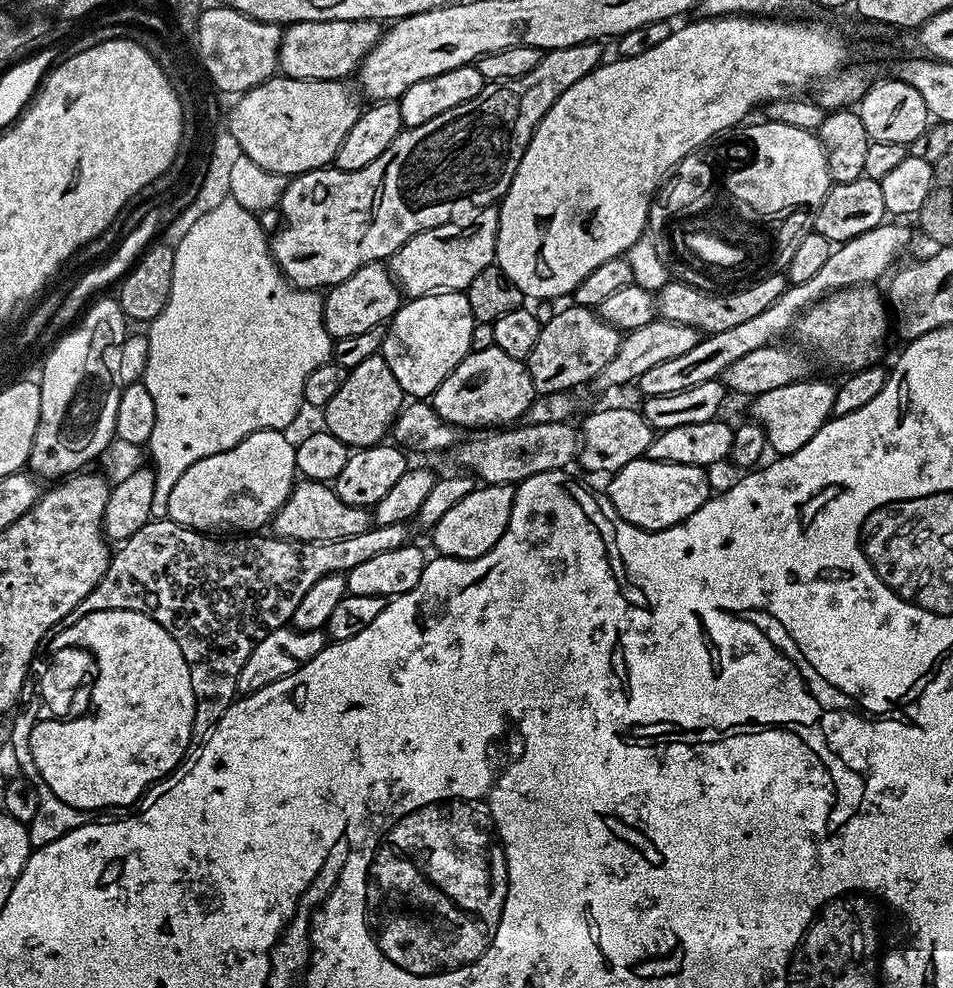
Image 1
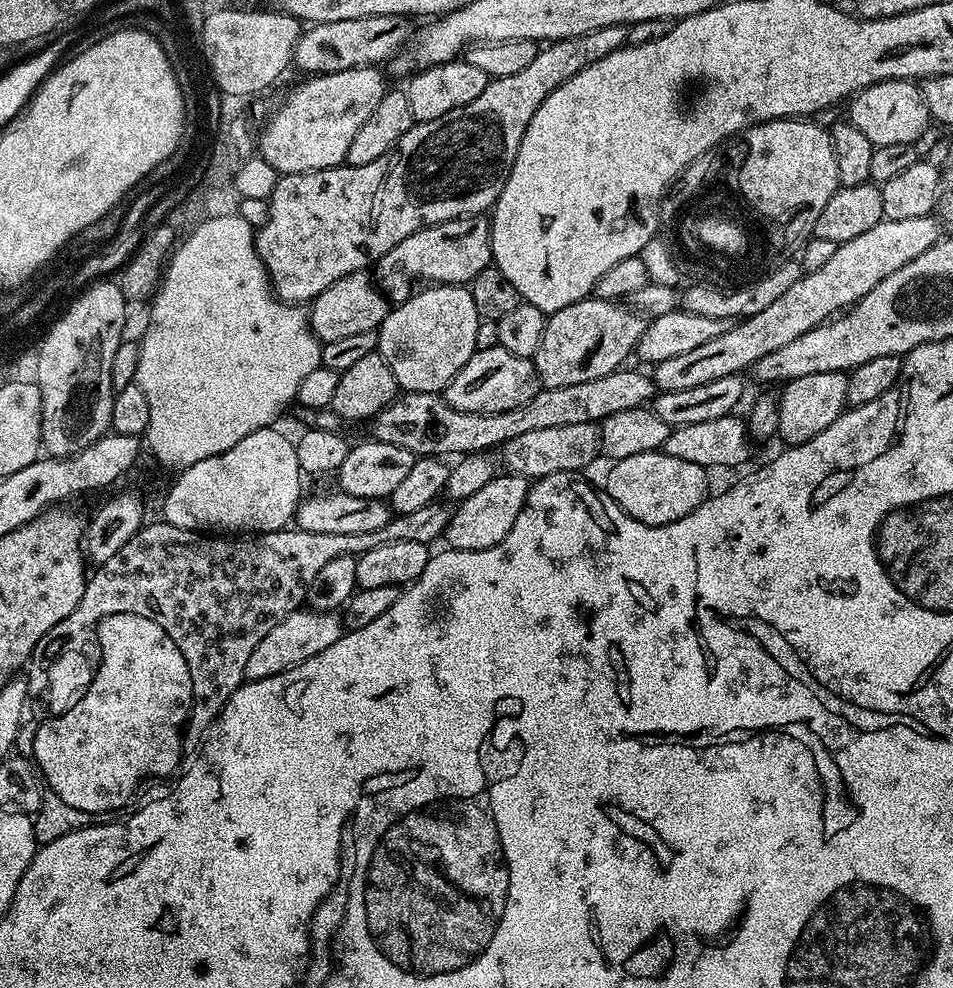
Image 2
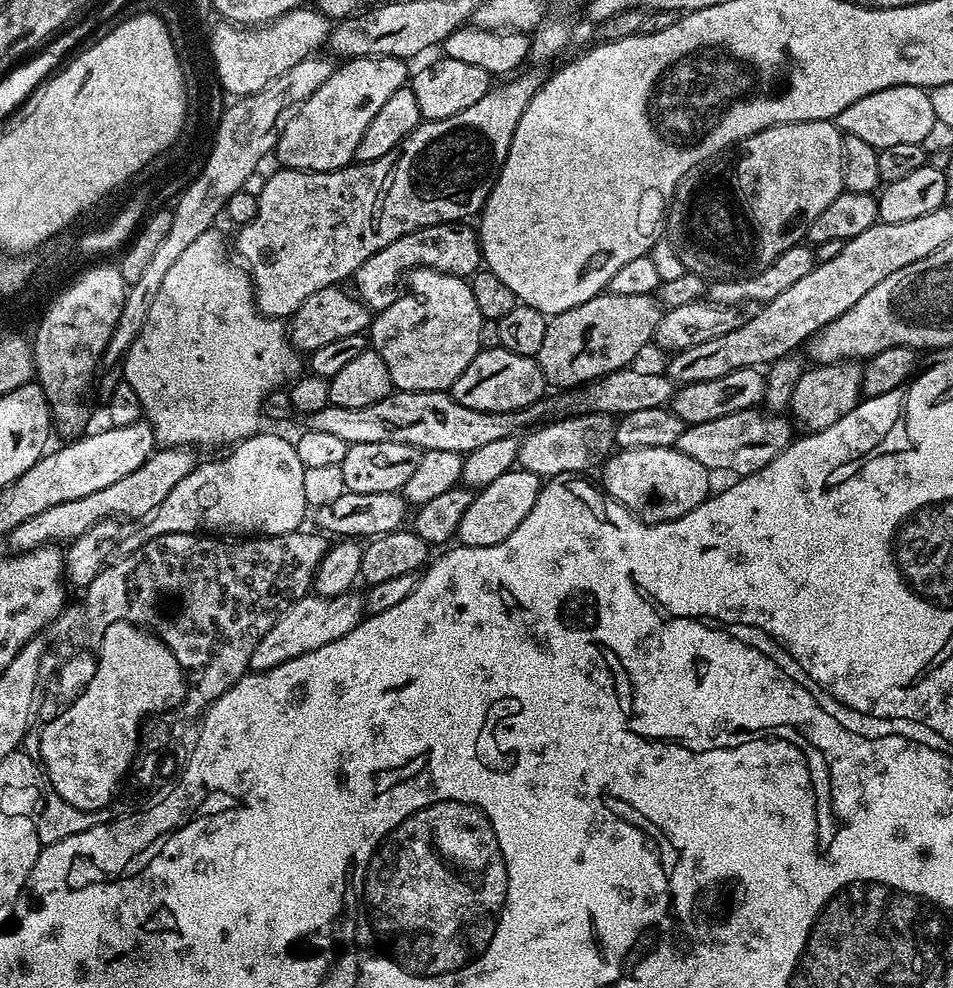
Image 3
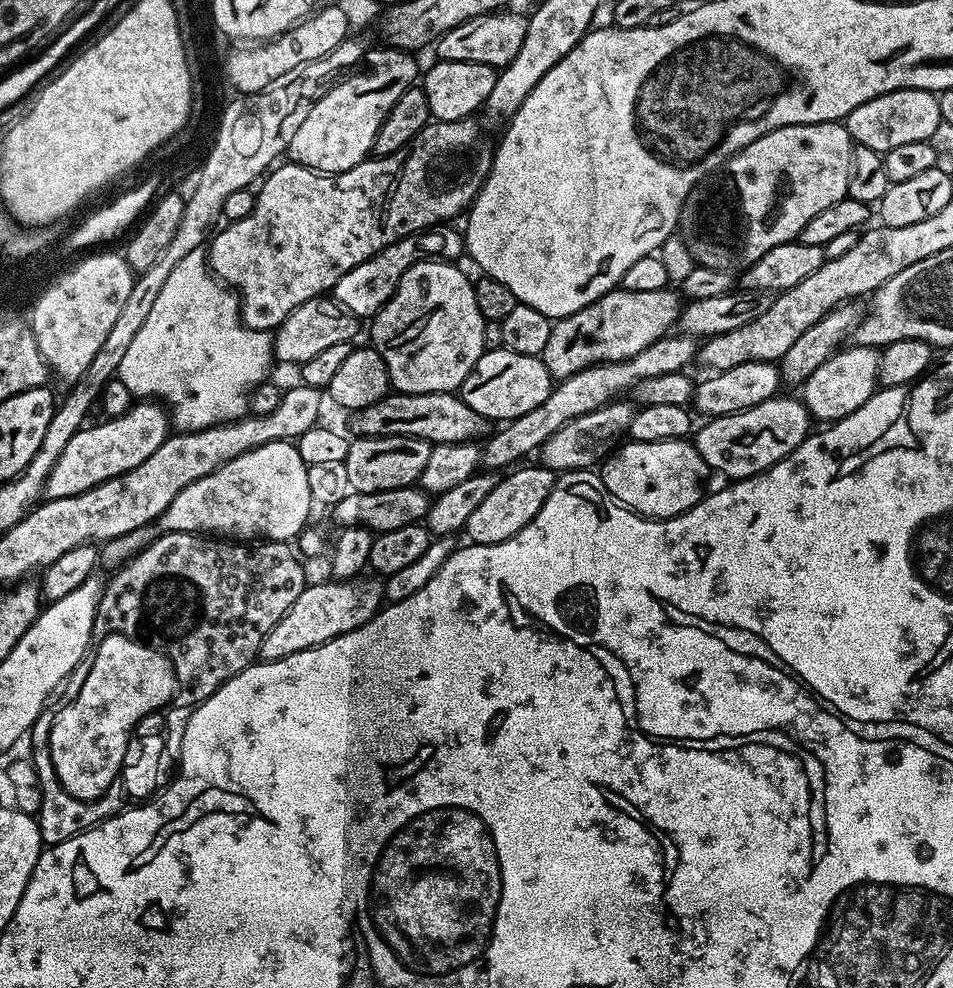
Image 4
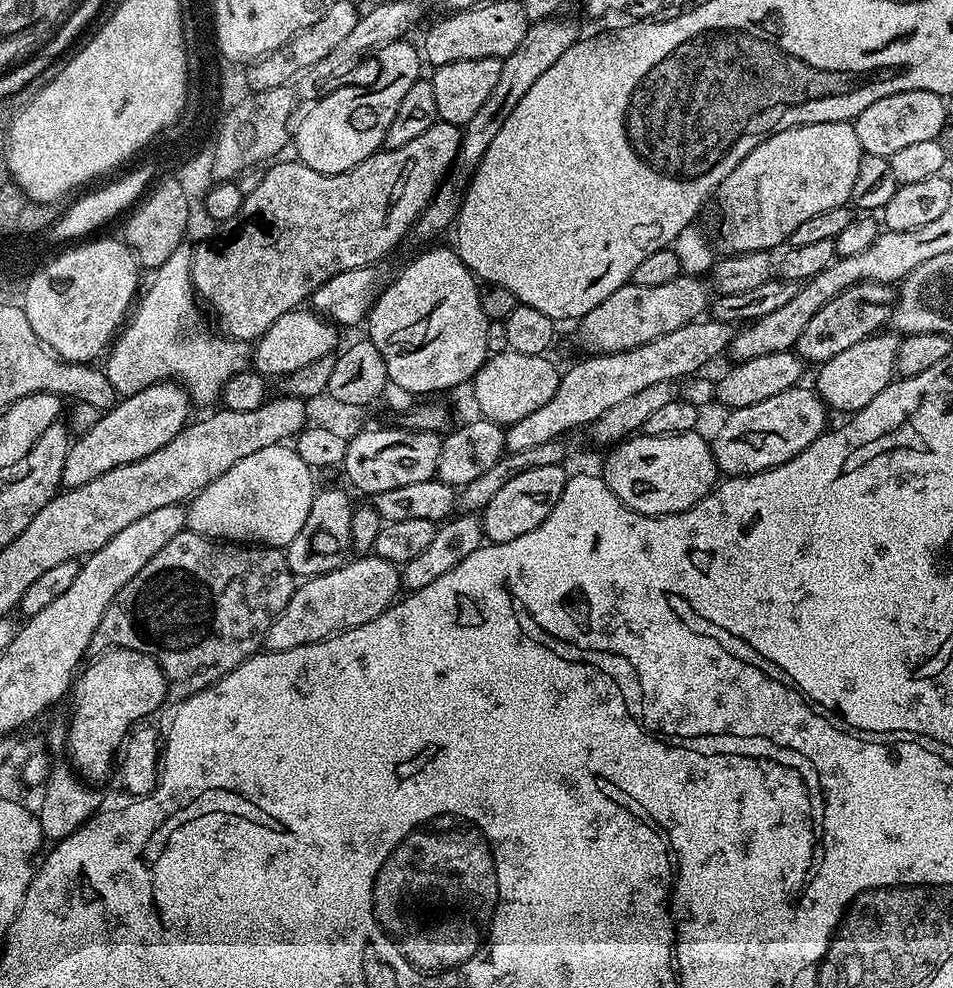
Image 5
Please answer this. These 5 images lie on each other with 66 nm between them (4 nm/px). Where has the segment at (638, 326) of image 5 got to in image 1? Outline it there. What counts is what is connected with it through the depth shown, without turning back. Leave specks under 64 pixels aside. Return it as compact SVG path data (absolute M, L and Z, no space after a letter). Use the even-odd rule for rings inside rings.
M571 306L545 319L540 326L538 342L530 350L528 373L537 393L569 392L579 384L595 381L596 375L618 354L622 339L619 328L610 326L600 317L599 311Z

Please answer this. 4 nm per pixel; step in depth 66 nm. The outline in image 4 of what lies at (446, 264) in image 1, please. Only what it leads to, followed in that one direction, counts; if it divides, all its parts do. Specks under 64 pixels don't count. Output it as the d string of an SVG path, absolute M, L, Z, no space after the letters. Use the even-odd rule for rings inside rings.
M447 223L433 224L422 232L398 238L390 246L386 246L378 254L366 258L366 262L358 262L354 270L346 270L342 278L332 287L331 299L335 300L349 316L353 318L371 318L379 312L391 296L396 293L398 282L404 271L412 264L417 264L421 258L435 258L449 262L459 261L465 255L464 238L459 227L448 228Z

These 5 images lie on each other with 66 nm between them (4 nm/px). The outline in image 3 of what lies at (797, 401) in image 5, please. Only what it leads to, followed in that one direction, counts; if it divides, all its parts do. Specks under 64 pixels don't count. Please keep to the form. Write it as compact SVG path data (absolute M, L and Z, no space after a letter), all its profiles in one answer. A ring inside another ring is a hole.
M747 408L722 418L714 418L714 422L687 425L674 447L694 458L694 462L702 462L709 473L736 472L732 474L737 477L749 476L762 470L779 452L788 448L794 439L792 428L793 421L787 415L765 414L756 408Z

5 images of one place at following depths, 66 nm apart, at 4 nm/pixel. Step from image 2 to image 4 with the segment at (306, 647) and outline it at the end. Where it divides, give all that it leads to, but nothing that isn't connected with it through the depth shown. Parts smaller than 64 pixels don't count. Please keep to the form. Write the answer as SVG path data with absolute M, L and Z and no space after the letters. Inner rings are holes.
M361 574L352 580L328 578L325 584L309 583L302 594L294 598L294 606L290 606L290 610L286 610L286 614L282 614L282 618L272 627L270 634L266 634L259 659L286 658L322 642L330 642L330 638L338 638L343 632L362 626L380 611L384 603L384 584L372 574Z

